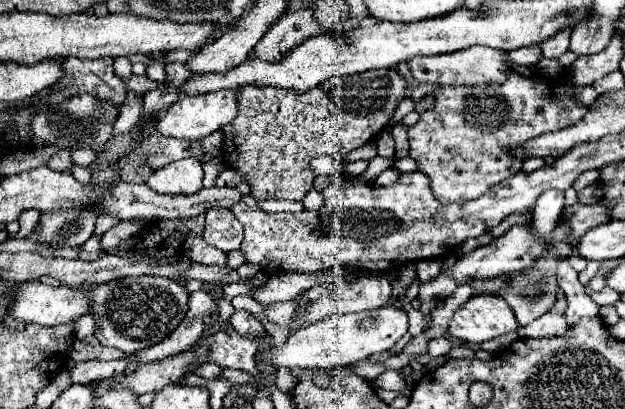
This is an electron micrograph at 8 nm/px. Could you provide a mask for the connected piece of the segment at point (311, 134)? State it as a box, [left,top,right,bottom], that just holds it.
[223,68,407,202]

